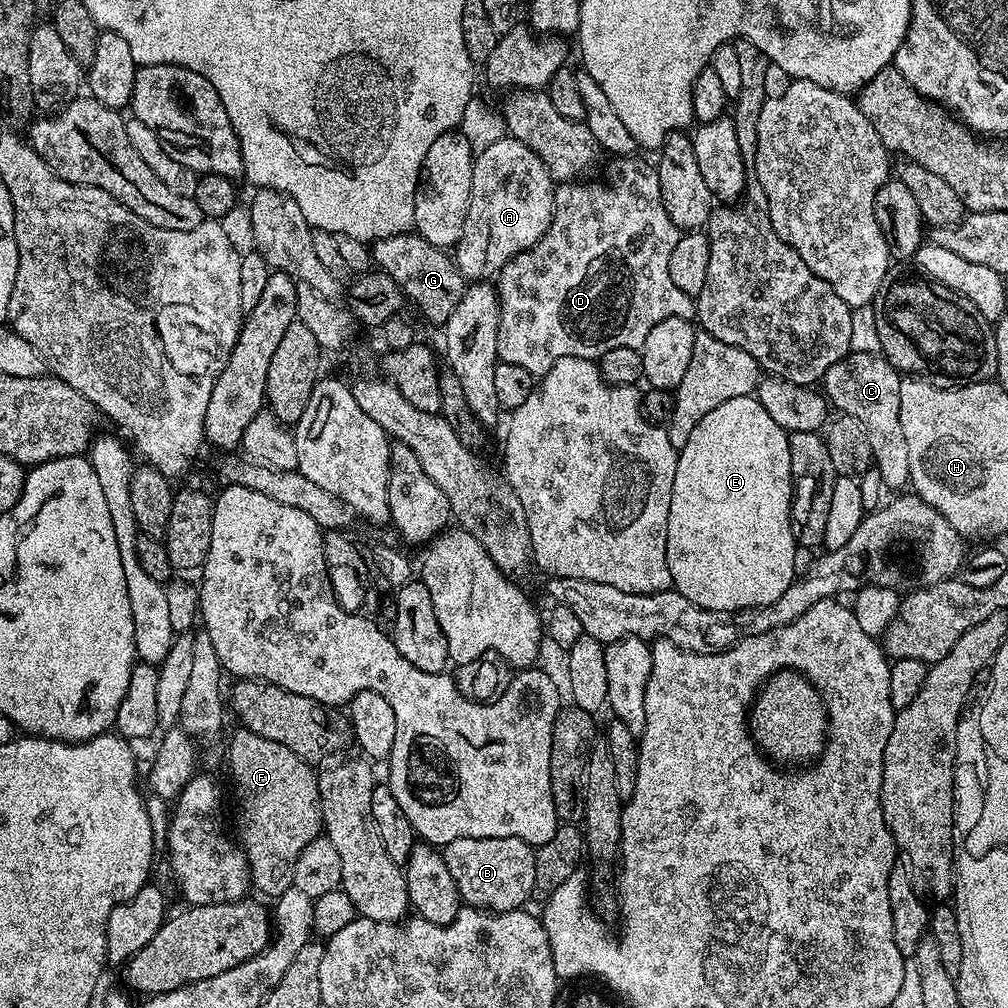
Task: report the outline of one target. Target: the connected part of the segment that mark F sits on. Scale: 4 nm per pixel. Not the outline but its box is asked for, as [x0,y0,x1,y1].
[228,730,324,898]

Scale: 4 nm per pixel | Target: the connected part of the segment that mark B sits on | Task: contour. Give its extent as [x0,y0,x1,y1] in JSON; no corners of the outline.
[442,838,536,914]

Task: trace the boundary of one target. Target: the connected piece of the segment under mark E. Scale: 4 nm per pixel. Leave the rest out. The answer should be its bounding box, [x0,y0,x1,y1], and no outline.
[666,395,798,612]

